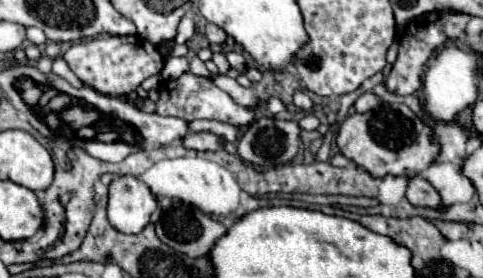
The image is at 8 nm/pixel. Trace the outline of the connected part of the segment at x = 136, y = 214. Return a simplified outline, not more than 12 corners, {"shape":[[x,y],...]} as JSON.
{"shape":[[122,175],[110,183],[108,219],[140,233],[156,211],[148,185]]}

